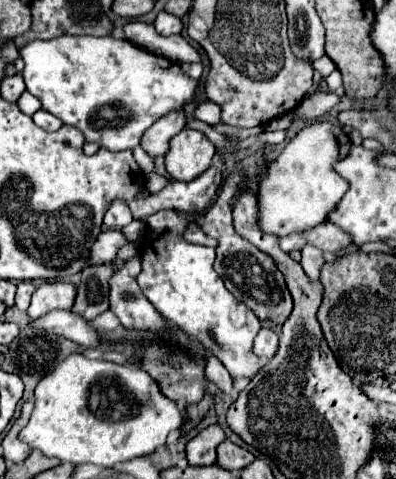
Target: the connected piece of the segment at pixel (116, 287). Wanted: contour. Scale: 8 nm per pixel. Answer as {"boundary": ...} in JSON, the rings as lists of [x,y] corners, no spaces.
{"boundary":[[[140,257],[128,259],[110,277],[110,311],[120,319],[126,329],[162,333],[174,327],[154,311],[152,303],[144,297],[136,283],[140,273]]]}

